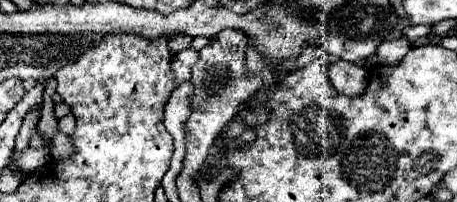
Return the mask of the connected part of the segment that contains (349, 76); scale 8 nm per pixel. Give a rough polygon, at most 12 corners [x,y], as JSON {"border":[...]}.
{"border":[[335,61],[329,81],[341,95],[367,89],[369,69],[351,61]]}

